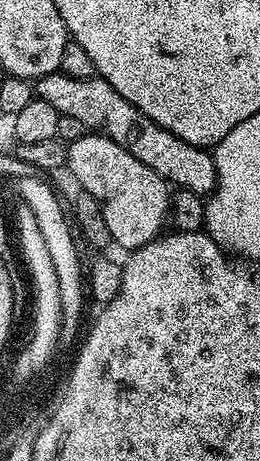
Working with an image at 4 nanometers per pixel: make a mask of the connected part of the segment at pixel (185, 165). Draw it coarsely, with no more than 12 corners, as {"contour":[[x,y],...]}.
{"contour":[[58,72],[36,97],[115,140],[151,172],[198,196],[217,173],[107,80]]}

